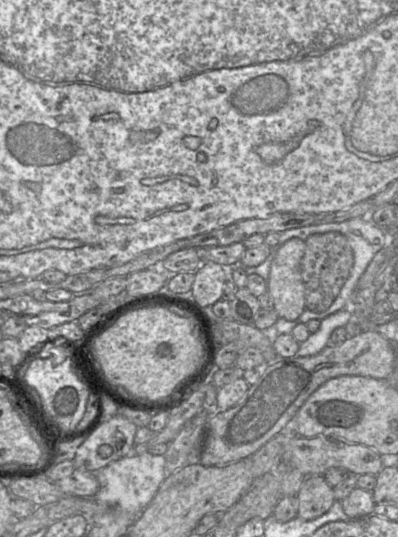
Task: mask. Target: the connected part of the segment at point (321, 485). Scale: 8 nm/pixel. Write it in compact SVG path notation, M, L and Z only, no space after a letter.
M306 474L296 497L297 516L305 520L323 515L335 502L333 487L326 482L323 475Z

